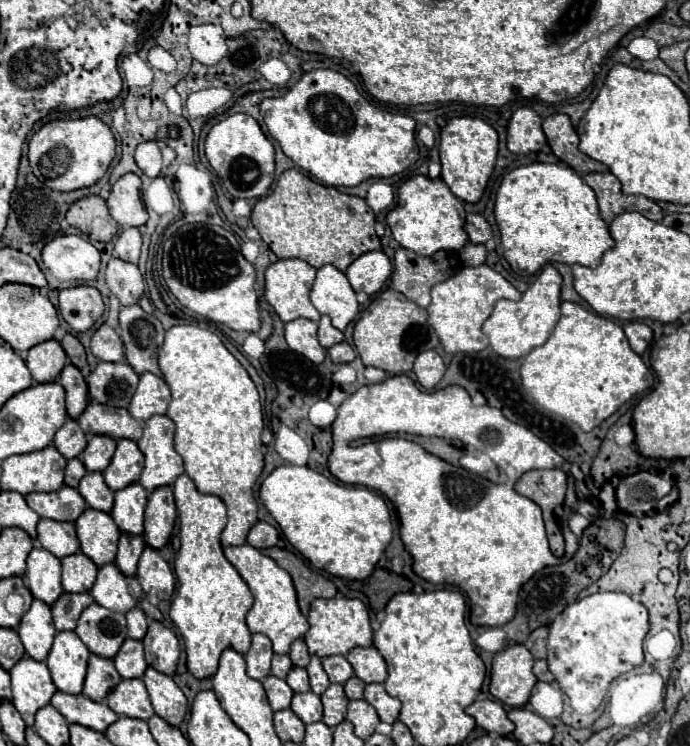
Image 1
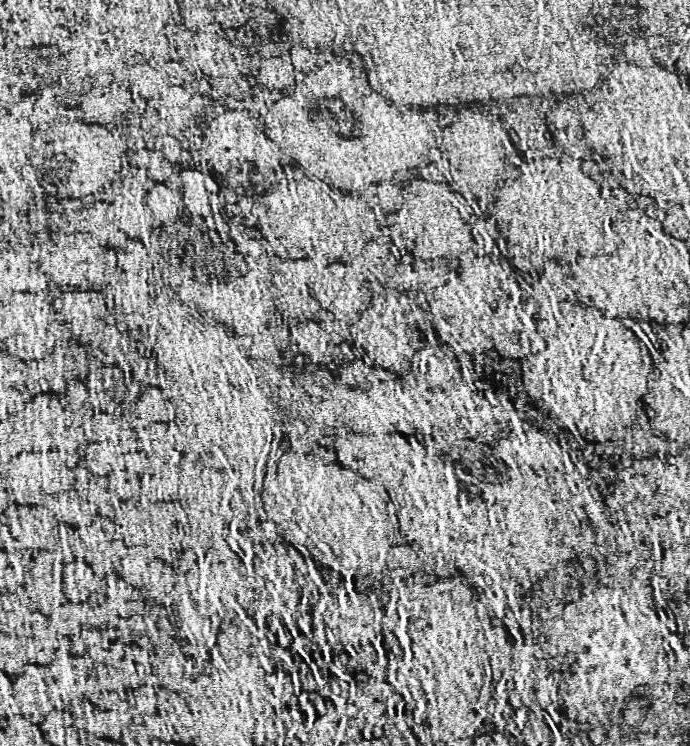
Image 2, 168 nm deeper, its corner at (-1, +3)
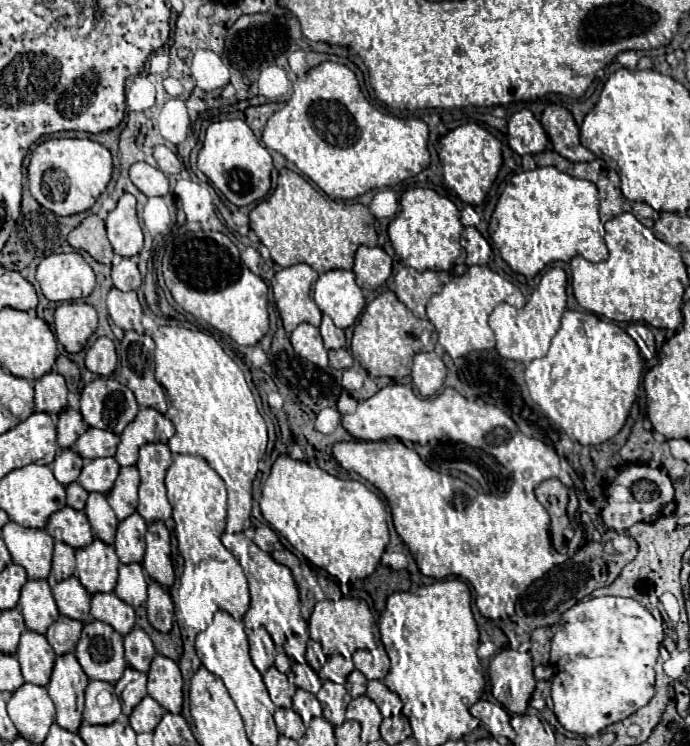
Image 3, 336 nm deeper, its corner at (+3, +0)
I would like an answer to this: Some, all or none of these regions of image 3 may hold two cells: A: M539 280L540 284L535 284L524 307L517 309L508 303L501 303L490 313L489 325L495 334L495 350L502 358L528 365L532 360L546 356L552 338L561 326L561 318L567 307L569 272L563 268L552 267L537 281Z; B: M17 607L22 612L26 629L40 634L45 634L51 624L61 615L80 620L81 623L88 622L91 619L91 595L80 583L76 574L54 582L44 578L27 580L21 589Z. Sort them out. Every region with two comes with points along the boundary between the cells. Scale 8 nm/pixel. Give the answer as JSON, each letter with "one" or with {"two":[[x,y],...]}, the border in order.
{"A":"one","B":{"two":[[52,582],[50,585],[51,592],[60,615]]}}

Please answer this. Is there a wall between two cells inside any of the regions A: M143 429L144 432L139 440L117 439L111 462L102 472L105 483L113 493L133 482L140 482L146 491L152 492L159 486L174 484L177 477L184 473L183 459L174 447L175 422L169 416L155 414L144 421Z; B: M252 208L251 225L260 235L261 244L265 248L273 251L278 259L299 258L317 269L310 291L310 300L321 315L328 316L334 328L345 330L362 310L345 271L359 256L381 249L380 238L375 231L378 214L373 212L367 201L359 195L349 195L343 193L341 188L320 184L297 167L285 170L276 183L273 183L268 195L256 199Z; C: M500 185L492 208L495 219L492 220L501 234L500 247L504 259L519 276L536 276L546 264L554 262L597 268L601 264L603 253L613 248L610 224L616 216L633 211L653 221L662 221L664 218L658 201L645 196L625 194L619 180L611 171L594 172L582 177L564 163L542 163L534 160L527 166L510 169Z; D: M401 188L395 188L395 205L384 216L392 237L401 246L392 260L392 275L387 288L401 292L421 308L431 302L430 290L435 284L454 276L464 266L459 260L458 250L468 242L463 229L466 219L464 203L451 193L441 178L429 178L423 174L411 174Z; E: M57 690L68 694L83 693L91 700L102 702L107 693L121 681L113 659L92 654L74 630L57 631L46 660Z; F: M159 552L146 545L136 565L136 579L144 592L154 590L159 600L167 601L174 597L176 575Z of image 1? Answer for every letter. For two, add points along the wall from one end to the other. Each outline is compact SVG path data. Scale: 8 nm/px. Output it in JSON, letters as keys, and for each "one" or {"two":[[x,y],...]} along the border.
{"A":{"two":[[136,441],[138,449],[144,455],[138,481]]},"B":{"two":[[317,269],[326,263],[331,263],[344,273]]},"C":{"two":[[583,177],[583,181],[595,195],[600,217],[609,225]]},"D":{"two":[[401,247],[411,249],[421,255],[429,255],[439,249],[456,251]]},"E":{"two":[[91,653],[86,664],[82,692]]},"F":"one"}

